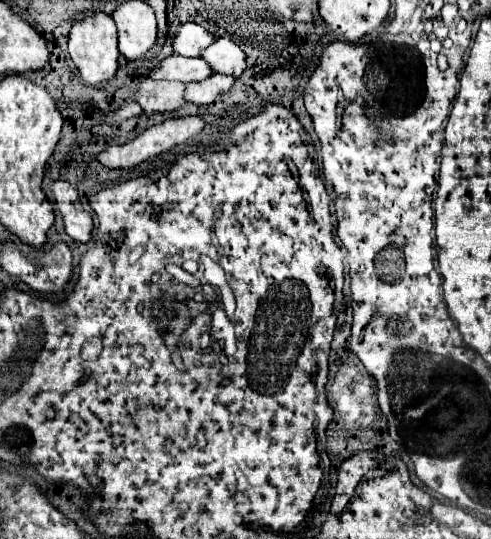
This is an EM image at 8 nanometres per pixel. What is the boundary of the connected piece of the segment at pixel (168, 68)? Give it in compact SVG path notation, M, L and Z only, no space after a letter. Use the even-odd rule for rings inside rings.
M168 55L162 59L158 69L152 69L148 77L152 79L166 79L166 81L182 81L182 83L198 83L214 75L214 69L200 57L188 59L182 55Z

